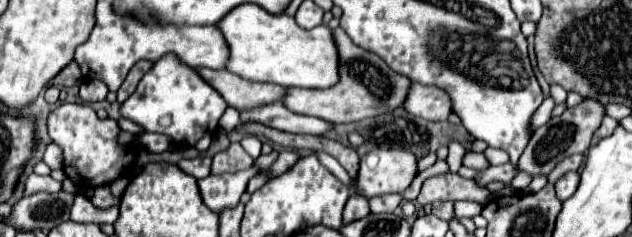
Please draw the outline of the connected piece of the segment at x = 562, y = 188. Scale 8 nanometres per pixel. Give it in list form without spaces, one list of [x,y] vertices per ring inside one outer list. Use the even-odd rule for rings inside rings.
[[[566,172],[566,174],[558,180],[558,184],[554,184],[554,186],[556,186],[556,196],[558,196],[562,202],[568,200],[568,198],[576,192],[578,182],[580,182],[580,174],[578,174],[578,172]]]

